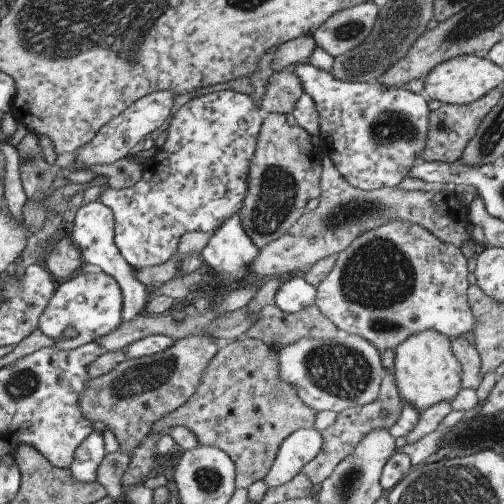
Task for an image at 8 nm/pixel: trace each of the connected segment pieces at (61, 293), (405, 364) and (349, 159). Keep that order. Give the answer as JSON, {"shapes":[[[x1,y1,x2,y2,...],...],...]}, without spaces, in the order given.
{"shapes":[[[84,268,66,282,57,285,46,310,40,315,39,329,54,340,60,350,76,350,108,335,123,322,124,294,119,281,101,269]],[[436,330,416,332,414,336,406,338,394,350,395,383,401,400,412,404,421,413,446,400,451,402,462,388,462,367,455,354,452,352,452,342,448,336]],[[296,63,294,74,318,110,320,150,352,187,365,191,396,187,426,148,430,109,422,94,400,86,382,86,378,81,339,81,330,71]]]}

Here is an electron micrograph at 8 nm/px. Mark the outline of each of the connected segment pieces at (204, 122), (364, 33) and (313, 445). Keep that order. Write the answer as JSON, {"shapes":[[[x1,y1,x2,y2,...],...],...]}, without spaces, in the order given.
{"shapes":[[[220,90,220,92,208,92,208,94,204,94,204,96,196,96,196,98,190,100,187,104,184,104,184,106,182,106,174,116,172,116,168,129,166,129,168,133,166,141,156,153,144,162,142,177,140,180,129,188,116,190,116,188,109,187,98,194,98,202,106,204,106,206,108,206,108,208,113,212,113,220,115,224,114,242,116,243,116,248,118,248,120,254,130,266,134,269,144,269,164,264,164,262,169,258,178,254,177,248,180,239,184,234,194,231,214,234,214,232,218,230,218,226,224,224,226,218,232,218,232,214,239,212,243,206,244,200,246,200,251,158,254,156,256,150,263,117,264,111,261,108,260,103,254,102,250,96,240,92]],[[374,1,338,10,324,26,314,31,315,42,334,58,345,55,370,36,378,13,379,7]],[[314,427,293,432,280,445,272,468,263,478,264,484,270,488,290,482,300,473,302,466,316,458,318,452,322,450,322,444,324,444,322,431]]]}

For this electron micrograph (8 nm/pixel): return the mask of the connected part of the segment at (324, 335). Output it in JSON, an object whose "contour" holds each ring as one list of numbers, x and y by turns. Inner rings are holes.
{"contour":[[269,304,258,312,256,322,252,322,250,330,245,333,246,338,253,338,264,341,273,350,279,351,284,346,290,346,299,338,334,339,340,334,339,328,329,318,326,318,318,307,308,306,306,309,287,313,282,312,276,305]]}

